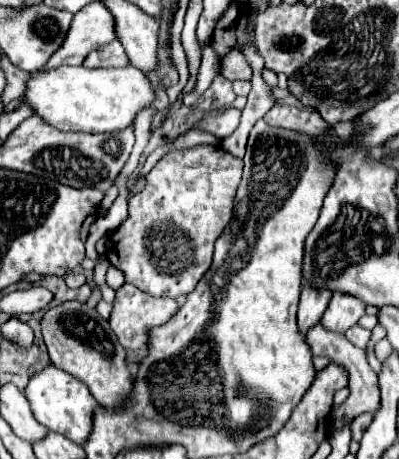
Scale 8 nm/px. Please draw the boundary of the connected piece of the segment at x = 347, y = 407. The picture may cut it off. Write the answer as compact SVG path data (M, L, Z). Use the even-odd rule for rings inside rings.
M315 325L313 329L309 329L307 333L307 343L311 347L311 353L313 357L327 357L331 363L339 363L345 371L347 371L347 377L349 377L349 397L347 401L341 405L332 409L331 415L334 420L334 429L340 430L344 425L351 423L355 419L355 415L361 415L365 411L371 411L375 413L379 409L379 387L377 387L377 373L369 367L367 363L367 355L363 349L351 345L345 335L337 335L337 333L331 333L327 329L319 325Z

